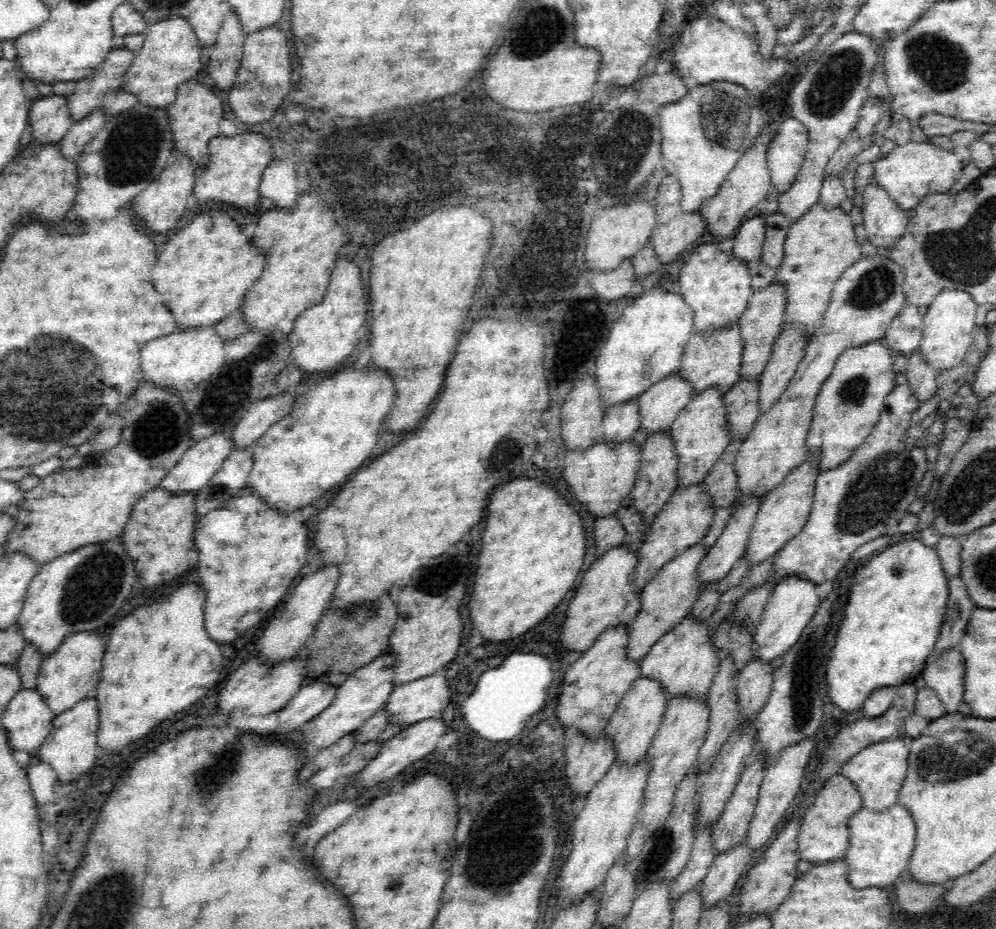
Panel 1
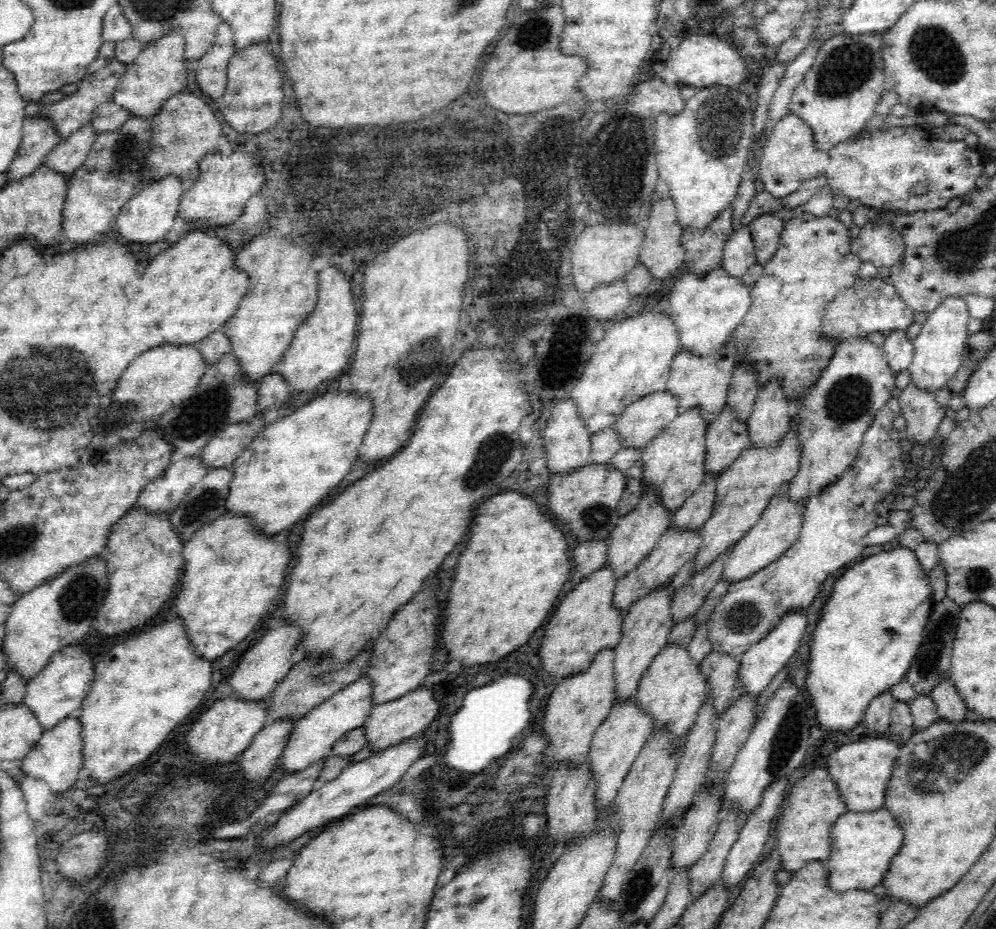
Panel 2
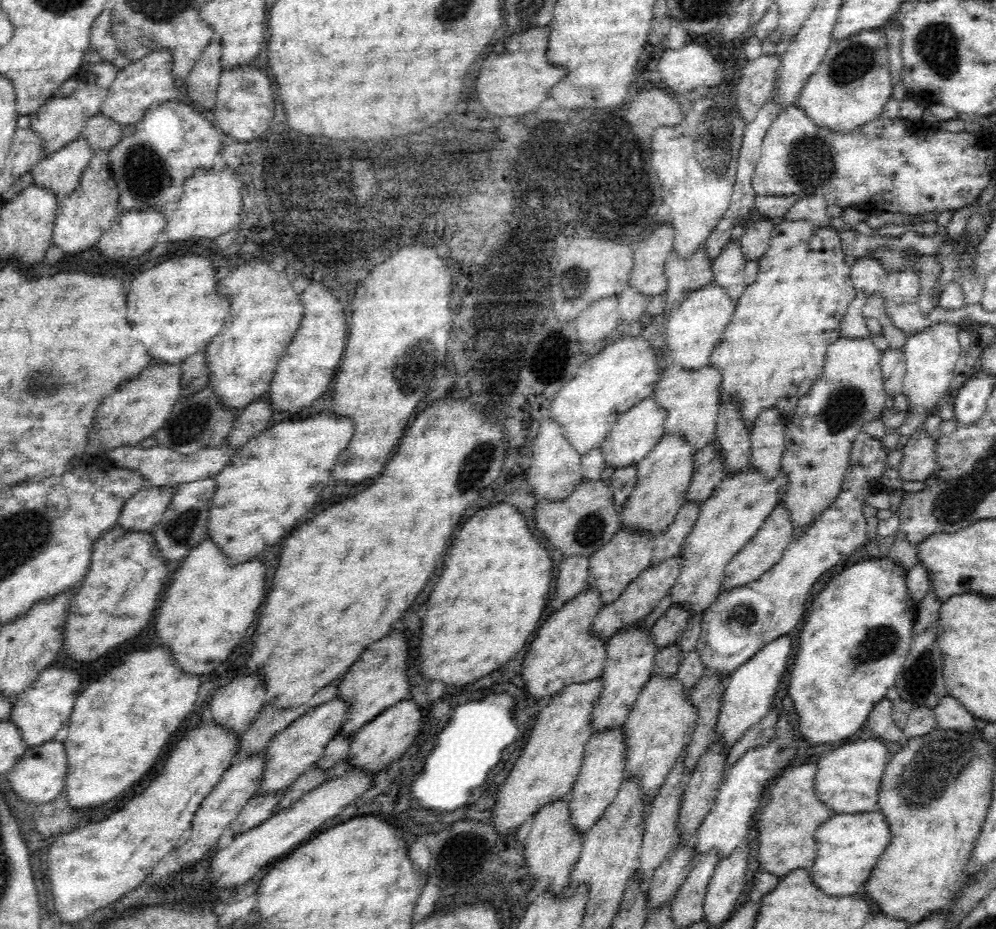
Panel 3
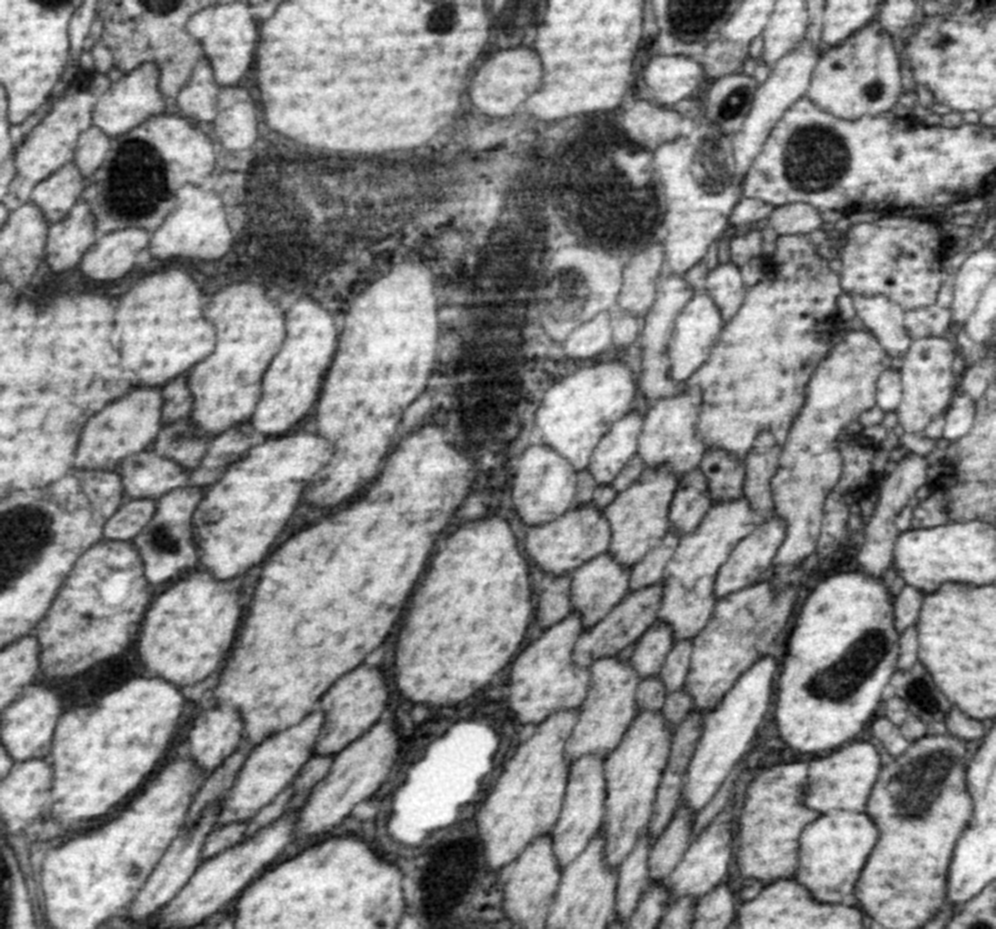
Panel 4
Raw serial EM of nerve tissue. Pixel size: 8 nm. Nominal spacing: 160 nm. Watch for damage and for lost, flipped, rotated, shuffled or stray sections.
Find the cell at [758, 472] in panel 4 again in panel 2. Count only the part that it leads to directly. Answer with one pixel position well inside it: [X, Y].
[771, 417]

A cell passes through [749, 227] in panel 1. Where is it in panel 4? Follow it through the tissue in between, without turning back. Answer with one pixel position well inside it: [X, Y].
[724, 283]

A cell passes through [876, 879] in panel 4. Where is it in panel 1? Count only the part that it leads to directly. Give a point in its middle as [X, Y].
[964, 781]

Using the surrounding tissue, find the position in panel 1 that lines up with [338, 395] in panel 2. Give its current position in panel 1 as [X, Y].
[338, 395]

